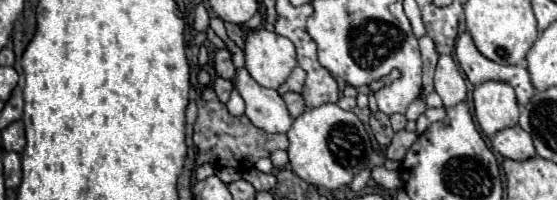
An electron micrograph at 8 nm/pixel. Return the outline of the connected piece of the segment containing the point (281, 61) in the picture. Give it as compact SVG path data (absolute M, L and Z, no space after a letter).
M262 27L246 33L246 69L262 87L278 89L296 67L294 43Z

